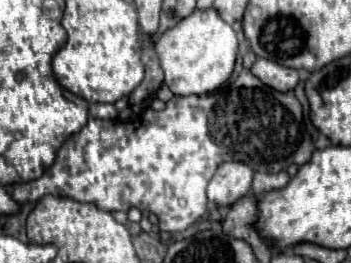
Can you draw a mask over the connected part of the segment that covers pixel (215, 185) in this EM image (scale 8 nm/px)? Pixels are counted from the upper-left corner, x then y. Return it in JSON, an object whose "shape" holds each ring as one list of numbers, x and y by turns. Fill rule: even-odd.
{"shape":[[236,161,222,163,208,183,208,199,218,207,230,207,250,191,254,171]]}

